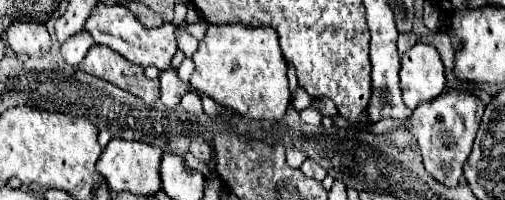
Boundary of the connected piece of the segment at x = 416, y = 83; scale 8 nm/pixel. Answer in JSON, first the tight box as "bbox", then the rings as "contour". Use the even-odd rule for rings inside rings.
{"bbox":[400,42,444,110],"contour":[[[418,42],[416,46],[412,46],[408,52],[402,54],[400,58],[402,62],[402,68],[400,68],[400,88],[402,88],[402,98],[404,98],[404,104],[414,110],[418,104],[422,102],[428,102],[428,100],[434,100],[436,96],[440,96],[444,92],[444,64],[440,60],[440,54],[438,50],[432,46],[432,44],[424,44],[424,42]]]}

